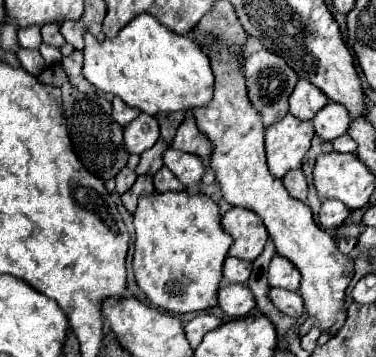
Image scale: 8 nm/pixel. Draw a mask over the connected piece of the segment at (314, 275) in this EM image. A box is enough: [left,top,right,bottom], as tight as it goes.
[191,46,351,334]

